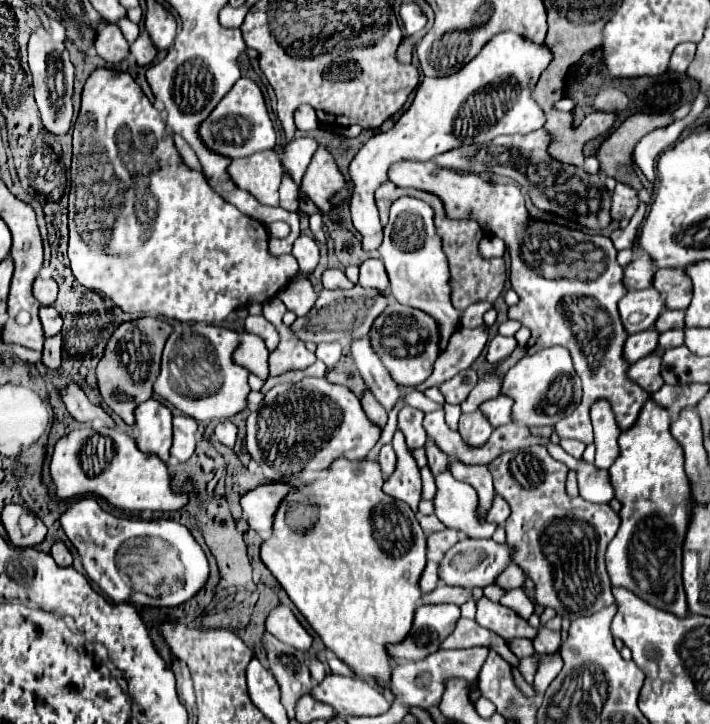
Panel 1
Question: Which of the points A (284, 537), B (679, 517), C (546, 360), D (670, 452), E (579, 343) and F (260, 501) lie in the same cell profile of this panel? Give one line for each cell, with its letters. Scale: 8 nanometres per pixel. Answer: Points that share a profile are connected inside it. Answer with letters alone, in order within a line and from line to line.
A
B D
C
E
F

